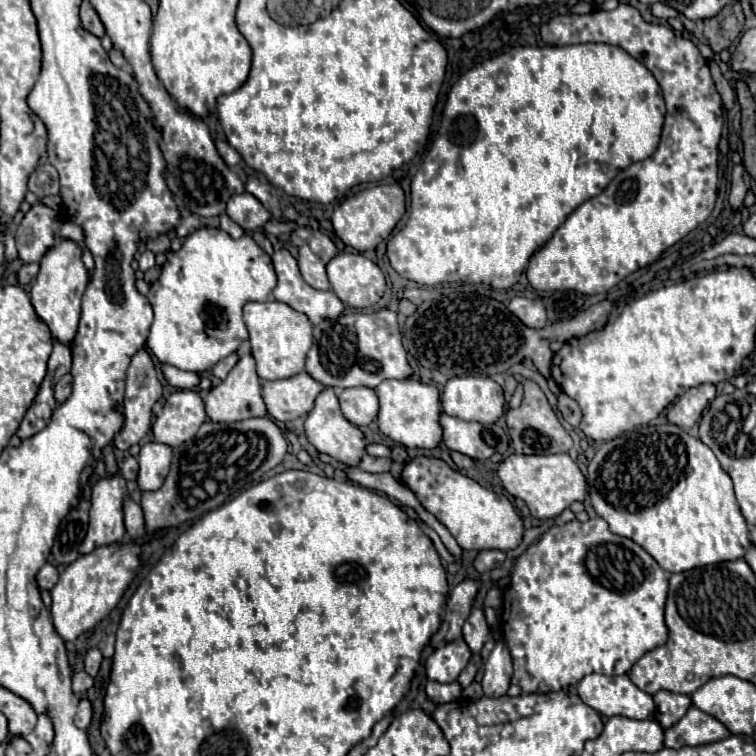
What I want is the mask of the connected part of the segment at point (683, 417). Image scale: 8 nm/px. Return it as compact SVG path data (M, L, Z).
M701 384L701 386L689 388L677 402L671 404L671 408L667 410L667 420L683 430L689 430L693 424L697 424L703 408L713 398L715 398L713 384Z

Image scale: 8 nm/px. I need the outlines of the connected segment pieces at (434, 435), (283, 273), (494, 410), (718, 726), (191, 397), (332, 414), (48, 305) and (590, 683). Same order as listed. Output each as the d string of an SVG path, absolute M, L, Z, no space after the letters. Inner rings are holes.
M385 380L377 386L379 396L379 430L391 440L403 444L405 448L423 448L433 450L441 442L441 422L439 422L439 390L431 384L419 380Z
M281 248L271 258L277 272L277 286L273 290L275 300L285 302L291 308L307 314L313 324L325 318L337 318L343 312L343 302L331 290L315 290L303 280L297 260L291 256L289 250Z
M457 376L447 380L441 392L441 408L449 416L497 422L503 414L503 390L487 376Z
M693 706L677 724L665 730L665 746L667 748L699 746L723 740L727 736L731 736L731 732L717 718Z
M173 392L165 402L163 412L153 422L153 436L161 444L177 448L183 442L193 440L205 420L205 406L197 392Z
M325 388L319 396L317 396L317 402L313 406L313 410L309 412L307 420L305 420L305 432L307 432L307 438L309 442L319 450L319 452L325 452L329 454L331 458L347 464L347 466L357 466L361 462L361 458L367 454L367 438L365 434L355 426L351 424L339 410L339 402L337 402L337 396L333 392L333 388Z
M59 240L57 246L41 258L41 270L29 292L35 314L41 318L43 324L47 324L47 328L51 330L51 336L65 346L69 346L77 334L81 296L85 292L87 280L89 280L87 268L81 262L81 250L77 248L77 244L71 240Z
M589 674L579 682L581 700L603 716L625 716L635 720L651 718L655 712L653 698L639 690L627 674L603 676Z

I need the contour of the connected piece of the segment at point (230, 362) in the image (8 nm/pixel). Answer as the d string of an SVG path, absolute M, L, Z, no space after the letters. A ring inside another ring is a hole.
M233 352L233 354L225 356L223 360L219 360L219 362L211 368L211 374L213 374L213 376L217 376L217 378L221 378L221 380L223 380L223 378L227 378L227 374L233 370L233 366L239 362L239 358L241 358L241 356L239 356L237 352Z

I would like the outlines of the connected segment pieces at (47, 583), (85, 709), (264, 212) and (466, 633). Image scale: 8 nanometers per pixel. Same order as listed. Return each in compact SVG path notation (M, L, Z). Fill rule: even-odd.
M51 562L43 564L43 568L37 574L37 584L41 586L41 590L51 590L57 584L57 580L59 580L57 568Z
M81 698L77 706L77 714L75 714L75 726L79 730L87 730L89 722L91 722L91 702L87 698Z
M249 192L243 194L235 194L229 202L227 202L227 216L231 216L233 222L237 222L243 230L257 230L263 228L263 224L271 218L271 212L257 202L257 198L253 198Z
M473 608L465 626L463 626L463 638L465 638L467 646L471 648L471 652L481 652L483 644L487 642L487 636L489 636L489 628L487 628L483 610Z

